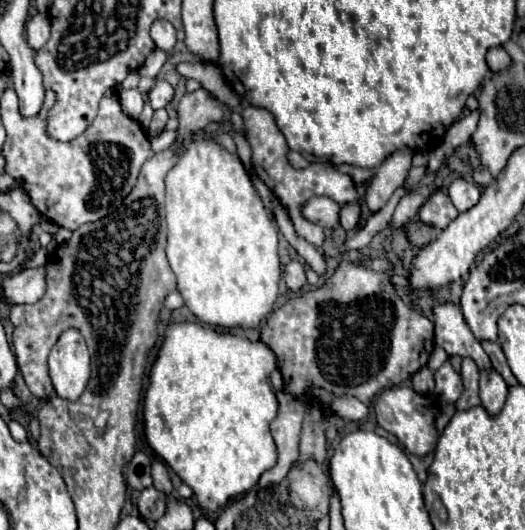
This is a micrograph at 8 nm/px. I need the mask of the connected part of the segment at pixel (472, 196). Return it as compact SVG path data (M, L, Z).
M458 178L450 184L448 188L448 194L454 202L454 206L464 212L464 210L470 210L472 206L476 206L476 202L480 200L480 190L472 184L472 182L466 182L464 178Z

